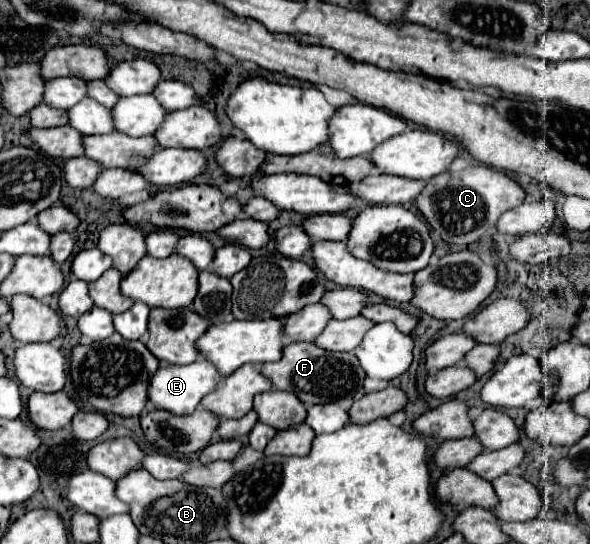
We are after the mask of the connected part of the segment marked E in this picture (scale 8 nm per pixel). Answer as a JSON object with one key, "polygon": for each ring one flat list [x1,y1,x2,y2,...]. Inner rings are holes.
{"polygon":[[206,359,194,361,190,365,166,365,166,367,160,367,156,371,156,375,152,377,152,383,148,389,148,399,150,399,152,407,156,407,156,409,166,409,176,415,190,415,196,411,198,403,208,393,212,393,212,389,216,389,220,379,222,379,220,373]]}

